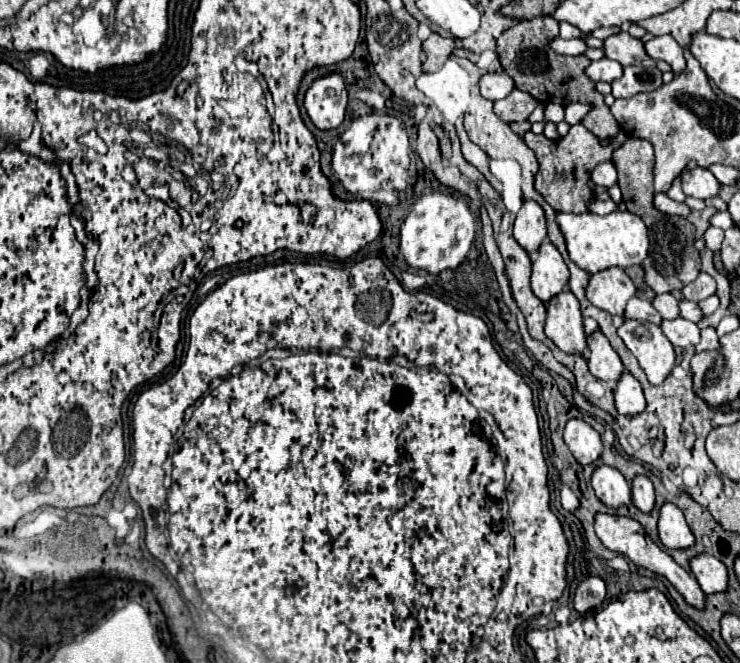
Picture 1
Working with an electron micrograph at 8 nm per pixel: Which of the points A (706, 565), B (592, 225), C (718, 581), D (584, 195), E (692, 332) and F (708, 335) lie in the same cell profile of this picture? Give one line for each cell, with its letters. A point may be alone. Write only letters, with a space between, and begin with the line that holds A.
A C
B
D
E
F

